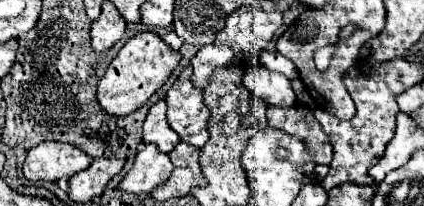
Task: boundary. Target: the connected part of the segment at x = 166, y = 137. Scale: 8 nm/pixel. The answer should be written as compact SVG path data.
M161 99L149 109L147 119L143 123L143 143L157 145L161 153L169 153L175 147L175 143L179 143L179 135L169 127L165 113L167 113L167 105Z

